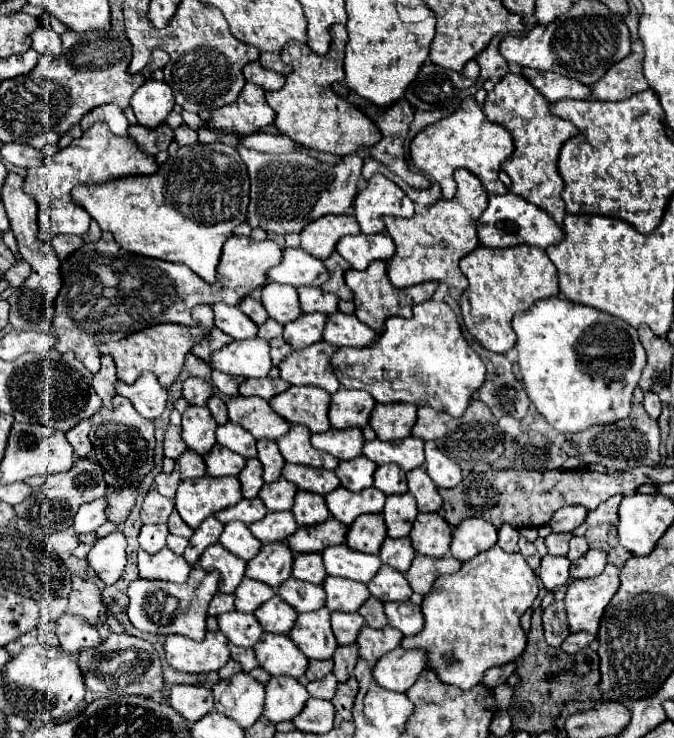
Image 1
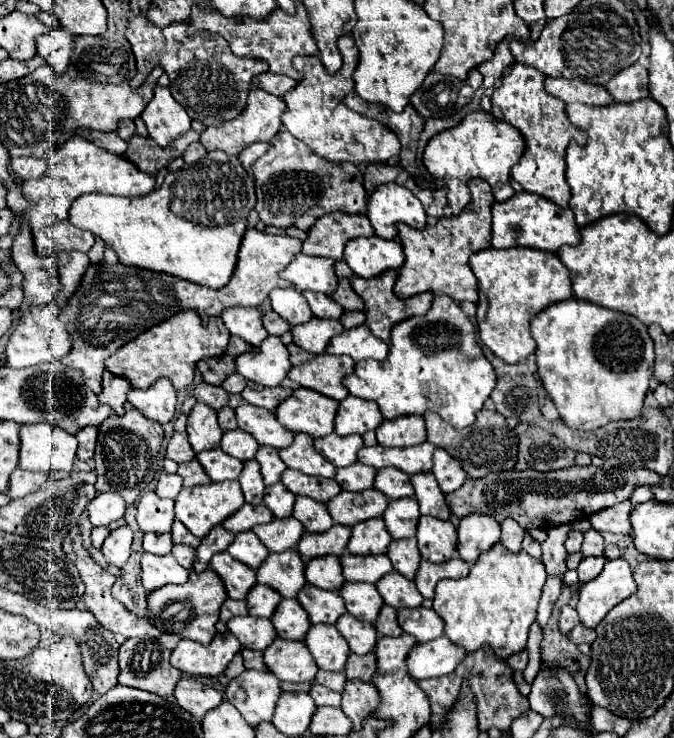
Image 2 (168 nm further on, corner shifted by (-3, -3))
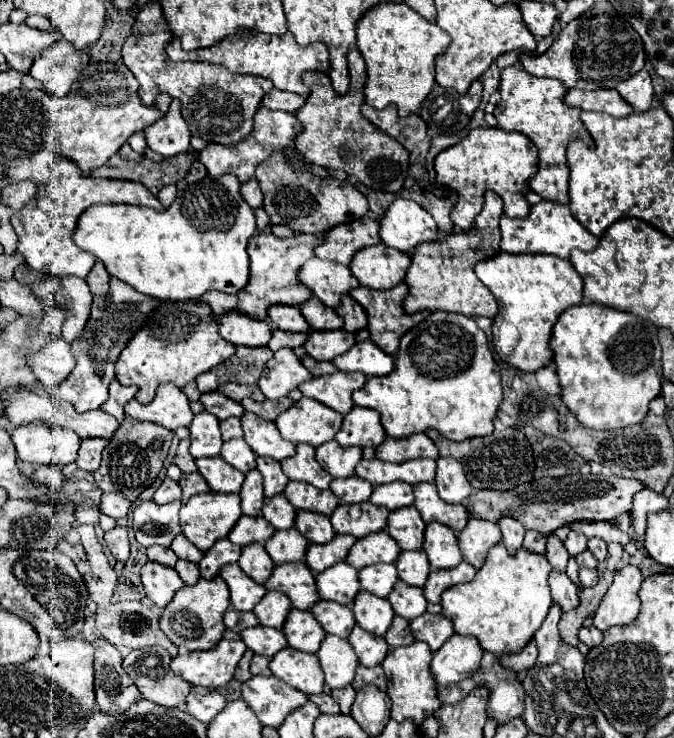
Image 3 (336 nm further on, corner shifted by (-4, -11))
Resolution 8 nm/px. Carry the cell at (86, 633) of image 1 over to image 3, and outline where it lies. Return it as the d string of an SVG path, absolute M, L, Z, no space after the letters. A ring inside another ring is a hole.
M95 638L95 694L97 706L105 714L127 710L139 694L133 680L121 666L121 654L103 638Z

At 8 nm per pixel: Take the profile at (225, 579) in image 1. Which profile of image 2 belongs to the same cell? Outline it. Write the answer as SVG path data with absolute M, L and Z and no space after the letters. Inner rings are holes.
M228 552L214 556L210 566L220 574L228 596L234 600L244 600L250 588L256 584L256 572L252 568L246 568L246 564L234 560Z

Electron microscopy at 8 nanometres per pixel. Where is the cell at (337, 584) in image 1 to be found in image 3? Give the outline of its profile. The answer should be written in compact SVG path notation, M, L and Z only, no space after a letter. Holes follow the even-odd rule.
M365 590L359 592L359 596L355 598L353 614L361 628L365 628L367 632L373 632L377 636L385 636L393 616L395 616L387 598L373 596L371 592L365 592Z

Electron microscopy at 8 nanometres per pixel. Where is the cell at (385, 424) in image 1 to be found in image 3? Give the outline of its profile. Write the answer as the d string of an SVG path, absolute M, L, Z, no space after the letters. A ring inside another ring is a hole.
M427 434L407 436L403 440L385 438L383 444L377 448L377 458L383 462L407 462L413 458L439 458L439 452Z

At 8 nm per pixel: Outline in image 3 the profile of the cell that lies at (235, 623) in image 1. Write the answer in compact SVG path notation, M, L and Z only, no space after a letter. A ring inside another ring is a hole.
M255 626L255 628L243 630L241 640L255 654L269 656L269 658L273 658L281 648L287 646L283 632L275 630L275 628L267 628L267 626Z

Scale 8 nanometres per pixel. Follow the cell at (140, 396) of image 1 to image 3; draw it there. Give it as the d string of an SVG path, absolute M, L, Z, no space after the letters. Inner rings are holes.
M161 384L157 388L153 402L149 404L131 400L125 406L125 414L129 414L135 420L155 422L167 430L189 426L193 420L191 410L189 410L189 398L175 384Z

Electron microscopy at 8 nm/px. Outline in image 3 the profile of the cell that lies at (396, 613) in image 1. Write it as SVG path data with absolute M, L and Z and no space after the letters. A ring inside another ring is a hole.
M425 612L423 616L411 620L409 624L411 624L411 632L413 632L415 640L429 644L429 648L433 652L437 648L441 648L455 634L451 620L447 620L443 614Z

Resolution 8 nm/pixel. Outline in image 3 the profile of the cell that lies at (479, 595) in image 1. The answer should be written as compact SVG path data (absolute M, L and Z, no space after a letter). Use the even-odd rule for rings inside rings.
M497 544L489 550L485 564L477 570L471 582L459 584L443 592L443 616L453 622L455 634L477 638L479 646L485 652L521 652L533 638L533 632L543 624L553 604L547 584L549 572L551 564L543 554L519 548L511 556L503 548L503 544Z

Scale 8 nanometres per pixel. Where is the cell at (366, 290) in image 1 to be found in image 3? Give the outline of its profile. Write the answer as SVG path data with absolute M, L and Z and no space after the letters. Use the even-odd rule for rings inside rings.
M397 284L395 288L389 288L389 290L371 290L371 288L365 288L365 286L359 286L359 288L353 288L351 292L351 298L355 298L367 312L369 316L369 324L367 324L367 330L371 332L371 340L383 350L387 352L389 356L395 356L397 354L397 348L399 348L399 340L401 336L417 326L423 318L425 318L425 312L417 312L417 314L405 314L401 302L407 294L407 284Z

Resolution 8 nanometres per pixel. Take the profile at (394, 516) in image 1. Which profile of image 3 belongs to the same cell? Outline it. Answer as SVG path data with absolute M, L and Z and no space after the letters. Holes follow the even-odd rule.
M407 506L389 514L385 530L395 538L401 550L419 550L423 544L425 522L415 506Z

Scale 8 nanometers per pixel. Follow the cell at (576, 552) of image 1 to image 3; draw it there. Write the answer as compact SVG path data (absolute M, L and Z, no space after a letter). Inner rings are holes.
M589 538L587 550L597 558L597 562L601 562L607 556L607 544L601 538Z

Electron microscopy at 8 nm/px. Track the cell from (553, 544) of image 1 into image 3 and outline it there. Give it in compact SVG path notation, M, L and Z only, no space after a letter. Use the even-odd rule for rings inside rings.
M569 532L567 540L565 540L565 548L569 552L569 556L577 556L579 552L583 552L587 548L587 538L583 534L575 534L575 532Z

